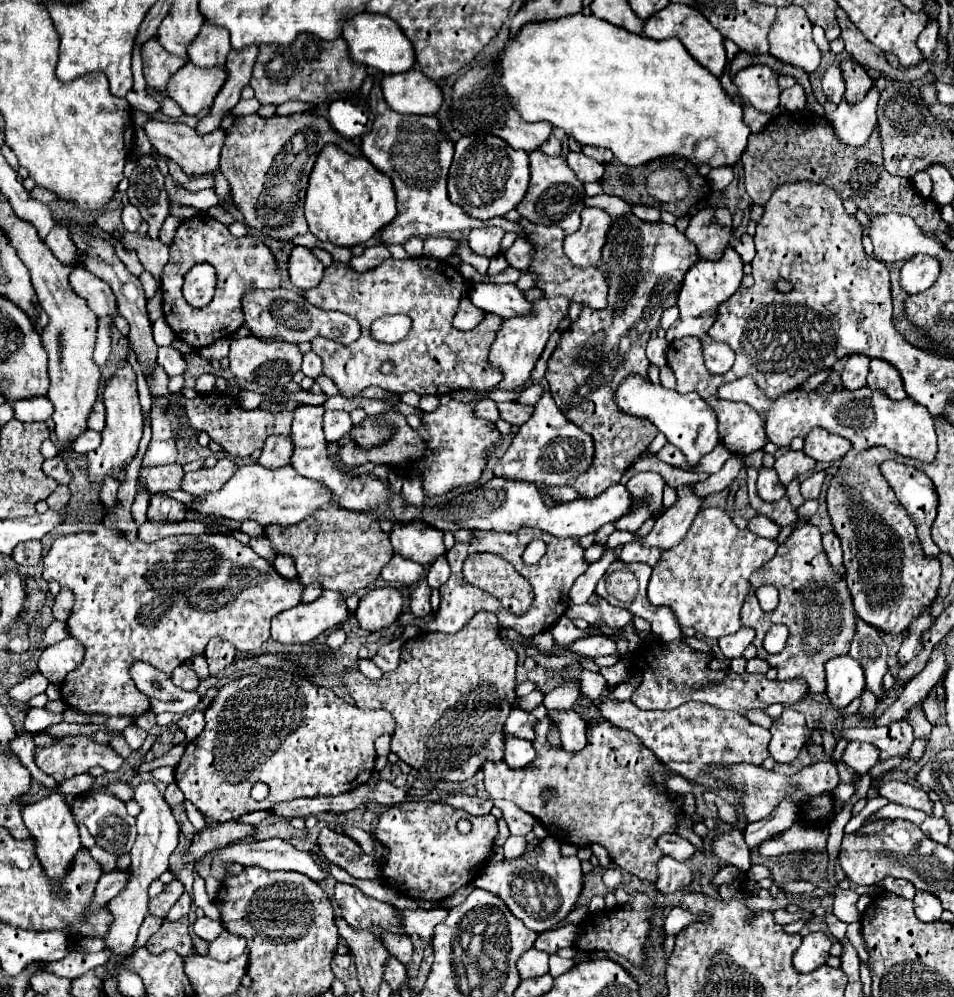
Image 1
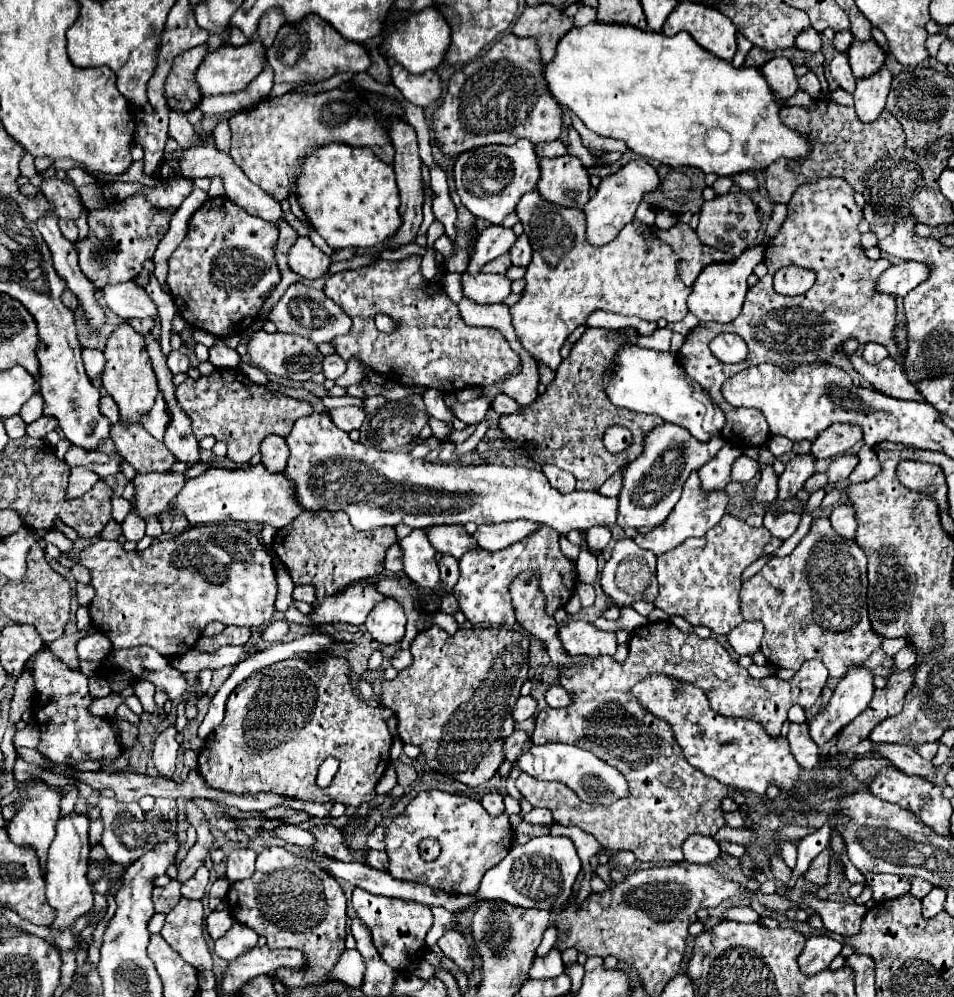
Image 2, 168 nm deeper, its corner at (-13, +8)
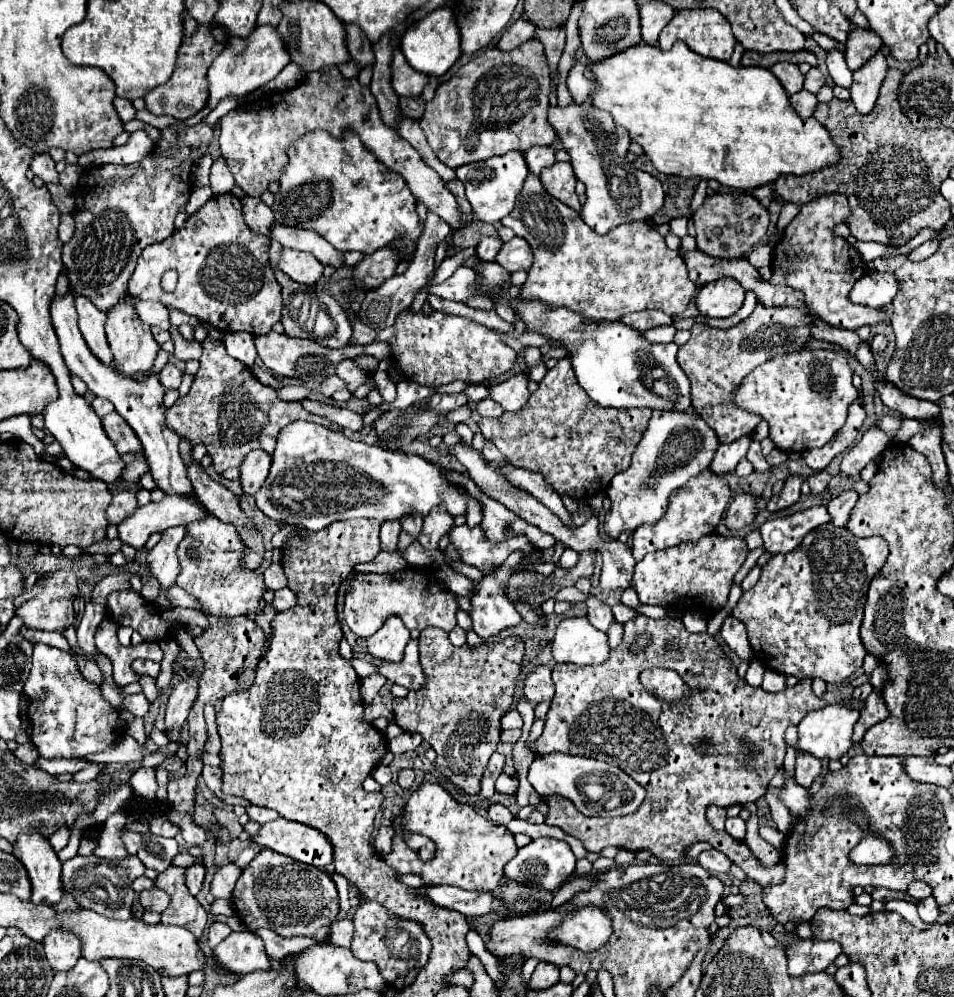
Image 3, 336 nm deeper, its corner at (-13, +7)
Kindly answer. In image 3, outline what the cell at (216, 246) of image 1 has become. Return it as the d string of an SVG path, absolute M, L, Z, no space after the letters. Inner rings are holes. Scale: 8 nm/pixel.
M233 194L213 196L203 208L191 214L181 230L175 230L165 242L155 242L147 246L137 260L137 268L129 280L129 294L141 300L157 300L165 306L173 306L189 316L199 318L203 324L209 324L221 332L251 332L267 334L271 326L281 318L281 286L275 280L275 274L269 266L269 236L253 232L243 218L243 204ZM167 270L177 270L179 282L177 288L169 294L161 288L159 278Z

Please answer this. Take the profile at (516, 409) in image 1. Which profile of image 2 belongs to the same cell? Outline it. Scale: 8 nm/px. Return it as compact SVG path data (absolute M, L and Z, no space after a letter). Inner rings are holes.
M499 393L499 395L491 401L491 409L493 409L497 415L509 415L509 413L515 413L515 409L519 409L519 405L517 405L511 397Z

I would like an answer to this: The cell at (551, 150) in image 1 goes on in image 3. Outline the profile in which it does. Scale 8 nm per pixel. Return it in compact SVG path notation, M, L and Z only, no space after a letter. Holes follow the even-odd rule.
M533 146L525 152L527 166L533 174L539 174L543 168L555 164L555 150L551 146Z

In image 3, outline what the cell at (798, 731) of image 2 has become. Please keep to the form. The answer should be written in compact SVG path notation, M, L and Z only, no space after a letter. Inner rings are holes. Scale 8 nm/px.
M797 754L795 762L795 778L801 786L811 786L813 780L821 772L821 760L813 758L813 754Z

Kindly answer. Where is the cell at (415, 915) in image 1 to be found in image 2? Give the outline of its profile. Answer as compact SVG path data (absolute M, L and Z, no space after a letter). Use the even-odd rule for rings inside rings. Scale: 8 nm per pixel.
M447 931L447 935L443 935L443 937L439 939L439 947L443 949L445 957L449 957L467 977L471 977L471 973L473 973L471 947L469 947L467 939L465 939L461 933Z

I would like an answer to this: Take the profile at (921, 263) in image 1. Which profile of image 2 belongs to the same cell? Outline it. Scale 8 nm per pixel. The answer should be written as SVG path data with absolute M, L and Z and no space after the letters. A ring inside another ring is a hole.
M903 261L883 271L877 279L875 289L879 293L887 293L893 297L905 297L911 289L915 289L921 281L925 281L925 277L927 277L925 265L917 261Z

